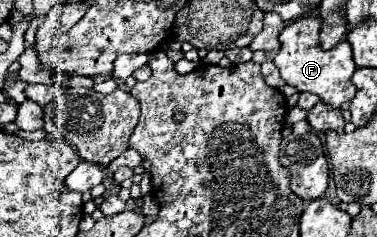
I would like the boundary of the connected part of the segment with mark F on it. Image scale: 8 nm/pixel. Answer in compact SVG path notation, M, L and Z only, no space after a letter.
M303 16L299 20L293 20L287 24L279 36L281 50L273 58L275 66L281 72L281 78L295 86L299 92L313 92L323 102L327 102L333 108L341 108L341 104L353 100L355 86L351 84L351 76L357 70L353 56L351 56L351 44L347 40L341 40L331 50L323 50L319 46L319 28L321 28L319 16Z

